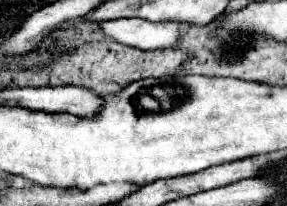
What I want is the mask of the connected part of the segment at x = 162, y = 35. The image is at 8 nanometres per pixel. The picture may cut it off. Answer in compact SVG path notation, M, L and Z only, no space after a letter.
M120 18L110 22L98 22L98 26L108 38L140 50L176 46L180 34L188 28L178 22L148 22L142 18Z

